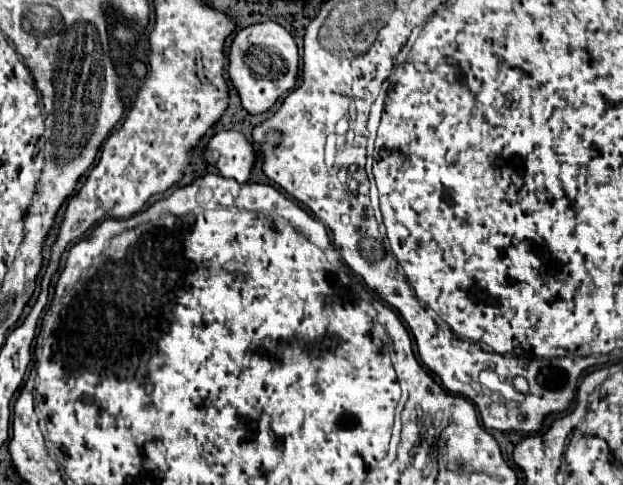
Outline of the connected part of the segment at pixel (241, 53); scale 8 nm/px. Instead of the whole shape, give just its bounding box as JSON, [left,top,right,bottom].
[228,22,298,114]

